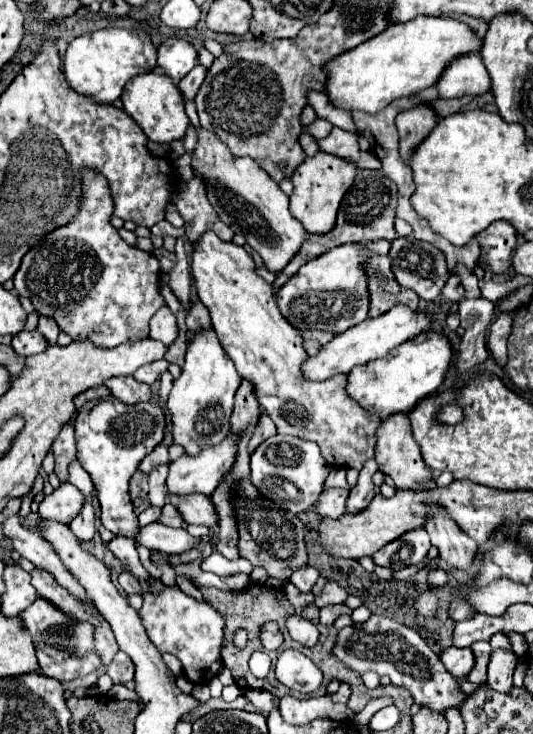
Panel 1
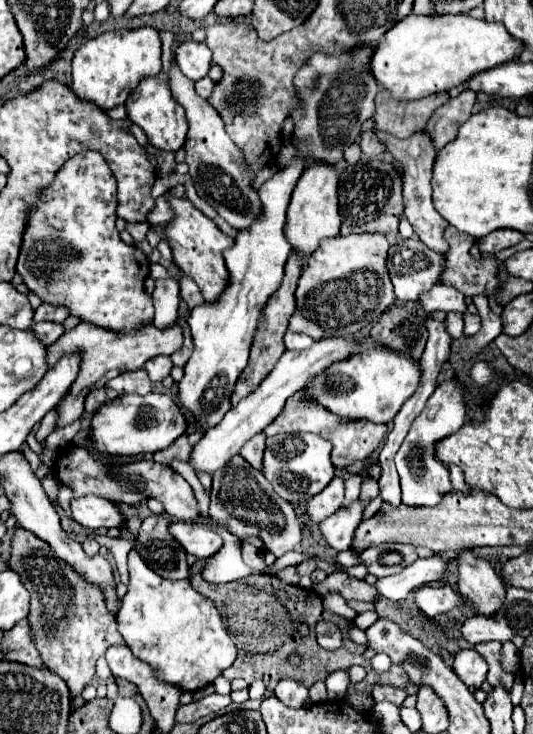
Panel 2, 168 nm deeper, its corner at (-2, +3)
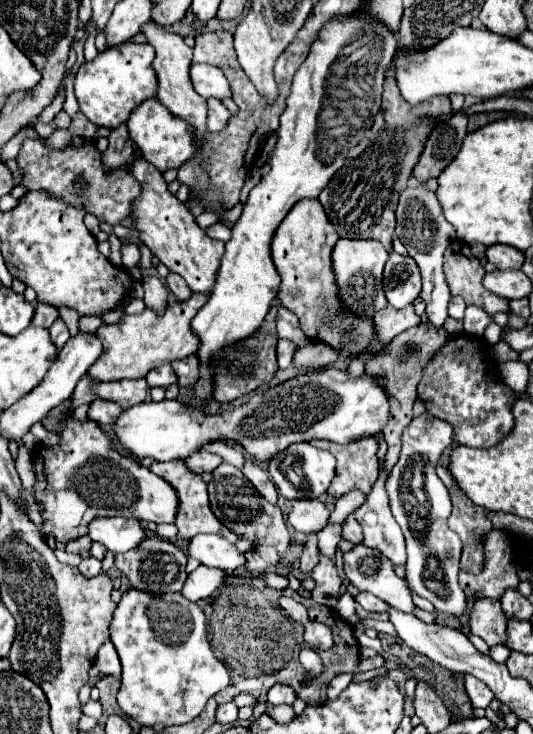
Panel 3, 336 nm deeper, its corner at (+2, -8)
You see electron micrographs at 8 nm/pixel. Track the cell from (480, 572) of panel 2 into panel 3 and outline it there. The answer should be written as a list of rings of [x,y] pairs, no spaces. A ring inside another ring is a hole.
[[[478,597],[470,609],[470,631],[482,637],[488,645],[502,645],[506,641],[506,623],[508,617],[504,615],[500,601],[490,597]]]

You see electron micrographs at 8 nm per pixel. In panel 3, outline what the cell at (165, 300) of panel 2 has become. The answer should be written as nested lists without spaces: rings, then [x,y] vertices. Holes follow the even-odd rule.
[[[144,277],[144,303],[156,315],[162,315],[168,305],[168,291],[158,277]]]

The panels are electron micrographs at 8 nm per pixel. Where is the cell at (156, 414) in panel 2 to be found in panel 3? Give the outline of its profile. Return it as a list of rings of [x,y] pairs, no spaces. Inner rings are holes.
[[[324,367],[256,393],[248,403],[228,407],[214,417],[178,401],[144,401],[120,413],[120,419],[114,423],[114,433],[120,439],[120,445],[138,459],[186,459],[208,441],[232,439],[244,445],[254,461],[266,461],[290,443],[310,441],[314,437],[334,443],[350,443],[378,435],[388,423],[388,415],[390,399],[376,379],[366,373],[352,379],[346,371]]]

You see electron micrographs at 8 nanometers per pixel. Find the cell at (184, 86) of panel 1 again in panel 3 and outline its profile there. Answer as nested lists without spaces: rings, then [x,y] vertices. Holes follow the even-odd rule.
[[[208,99],[208,129],[220,131],[228,123],[230,113],[218,99]]]

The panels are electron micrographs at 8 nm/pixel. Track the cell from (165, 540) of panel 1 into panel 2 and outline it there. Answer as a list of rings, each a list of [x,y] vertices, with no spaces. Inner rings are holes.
[[[174,522],[170,524],[170,534],[184,546],[188,554],[194,554],[198,558],[214,556],[224,544],[222,536],[210,530],[206,524]]]

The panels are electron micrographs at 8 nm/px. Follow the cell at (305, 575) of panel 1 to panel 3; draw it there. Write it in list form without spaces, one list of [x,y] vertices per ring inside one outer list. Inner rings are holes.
[[[310,535],[306,539],[304,553],[300,557],[300,571],[302,573],[312,573],[312,569],[318,565],[318,539],[316,535]]]

